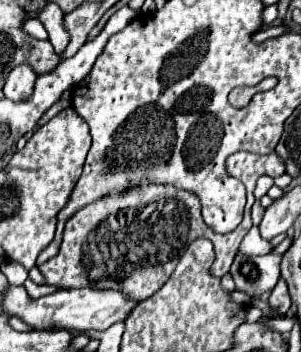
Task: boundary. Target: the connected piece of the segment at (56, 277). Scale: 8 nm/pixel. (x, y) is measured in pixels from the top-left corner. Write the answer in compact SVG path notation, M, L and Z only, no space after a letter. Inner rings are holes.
M237 152L227 158L227 174L241 180L247 188L243 222L229 234L217 234L205 226L197 196L191 192L181 192L173 186L143 184L131 192L101 198L87 208L81 208L71 220L67 220L59 254L41 264L39 270L45 276L45 282L57 288L111 288L123 292L135 302L143 302L169 280L185 248L197 238L207 238L215 246L211 276L221 278L229 272L239 242L251 228L251 206L257 178L261 174L277 178L283 172L285 166L275 152L267 156Z

